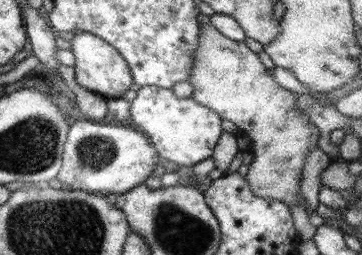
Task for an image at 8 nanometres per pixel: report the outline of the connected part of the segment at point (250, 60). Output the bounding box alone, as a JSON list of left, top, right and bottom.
[188,23,319,205]

